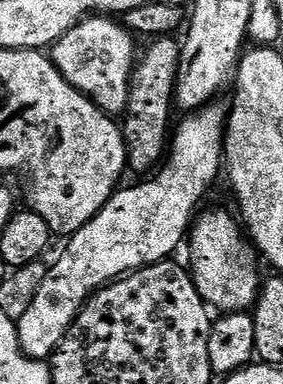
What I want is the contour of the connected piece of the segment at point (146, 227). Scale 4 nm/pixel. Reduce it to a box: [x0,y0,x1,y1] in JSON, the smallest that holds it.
[16,102,228,361]

